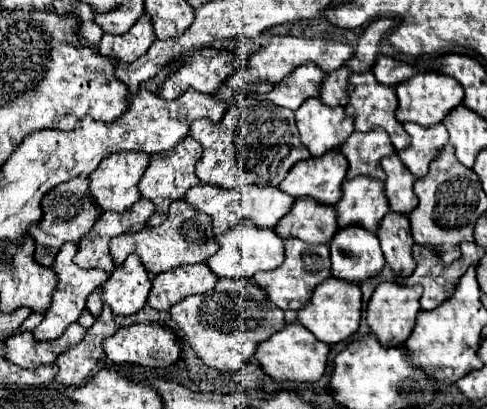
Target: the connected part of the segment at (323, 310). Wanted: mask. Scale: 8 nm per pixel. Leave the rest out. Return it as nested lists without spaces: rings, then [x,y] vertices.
[[[326,278],[322,284],[318,284],[318,288],[314,288],[310,304],[298,310],[298,322],[302,322],[318,340],[326,344],[338,344],[350,338],[358,330],[360,318],[362,318],[360,286],[336,278]]]

